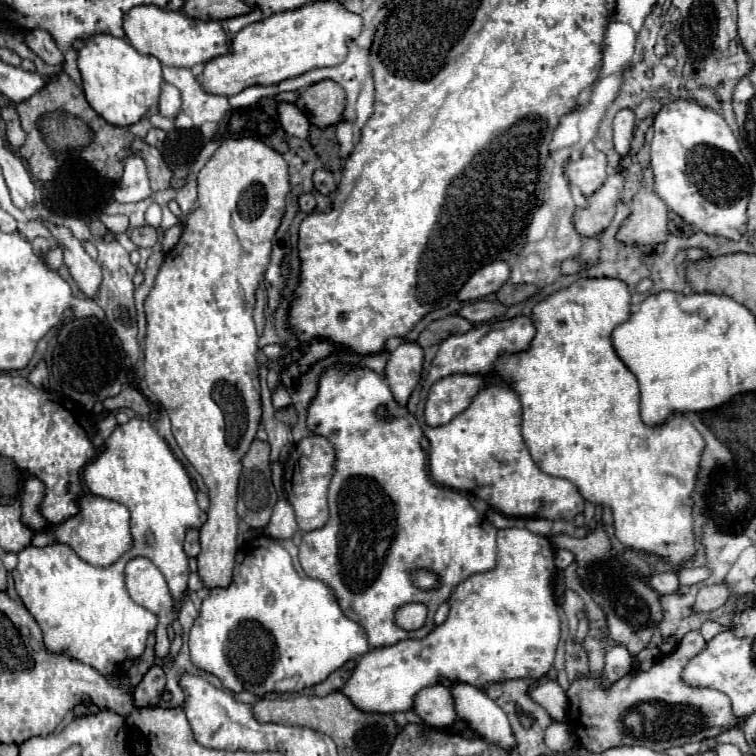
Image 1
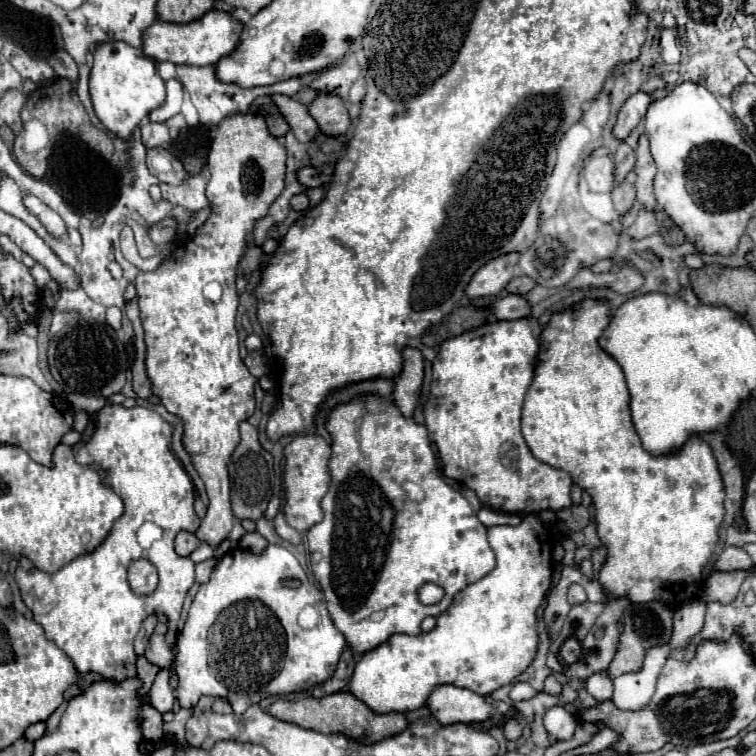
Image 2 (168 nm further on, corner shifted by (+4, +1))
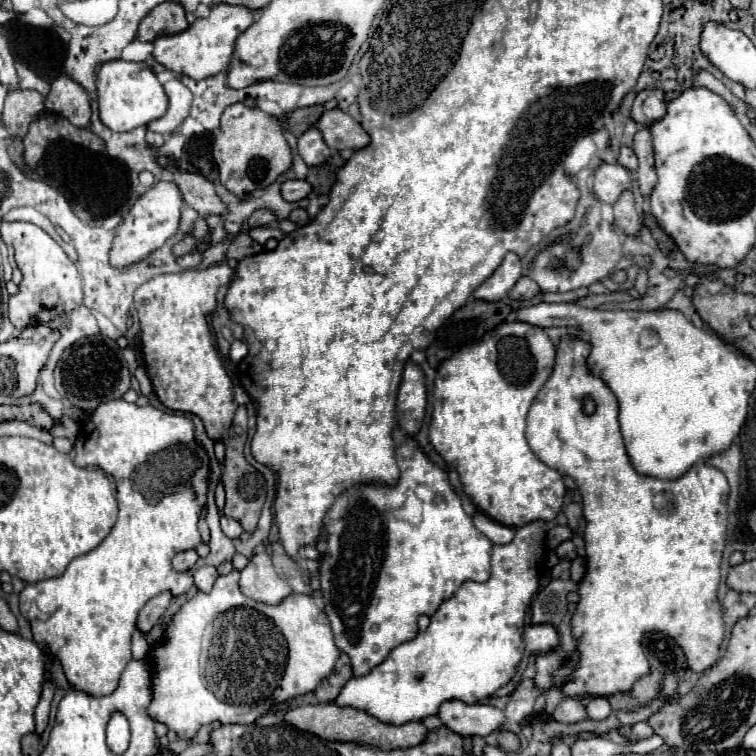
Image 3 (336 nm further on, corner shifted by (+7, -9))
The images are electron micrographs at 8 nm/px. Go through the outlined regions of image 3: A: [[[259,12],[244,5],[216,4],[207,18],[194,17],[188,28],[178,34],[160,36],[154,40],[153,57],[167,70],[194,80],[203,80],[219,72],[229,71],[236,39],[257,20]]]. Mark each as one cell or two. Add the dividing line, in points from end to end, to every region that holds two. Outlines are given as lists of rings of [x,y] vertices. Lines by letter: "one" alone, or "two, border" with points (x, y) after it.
A: one

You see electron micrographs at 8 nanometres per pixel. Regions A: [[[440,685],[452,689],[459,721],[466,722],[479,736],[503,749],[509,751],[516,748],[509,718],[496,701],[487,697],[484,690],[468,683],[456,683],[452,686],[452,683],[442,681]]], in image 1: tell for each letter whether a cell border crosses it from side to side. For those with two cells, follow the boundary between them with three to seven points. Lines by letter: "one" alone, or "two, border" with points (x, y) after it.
A: one

